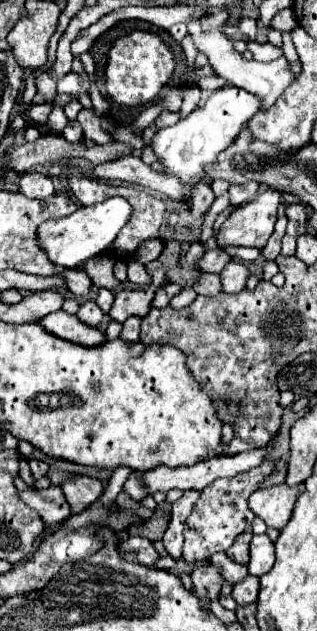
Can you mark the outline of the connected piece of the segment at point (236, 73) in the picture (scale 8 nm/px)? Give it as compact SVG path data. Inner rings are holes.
M189 17L187 21L187 27L189 27L189 35L193 39L193 43L197 45L197 51L203 53L211 65L211 69L227 79L229 85L237 85L237 87L243 87L247 89L249 93L257 93L259 97L263 97L263 109L265 107L271 107L277 97L289 87L289 83L295 81L295 75L293 75L293 69L291 69L291 63L285 59L285 57L279 57L271 63L259 63L255 59L245 59L239 51L235 51L233 47L233 41L227 33L221 31L221 27L217 29L211 29L211 31L203 31L201 27L201 17Z

